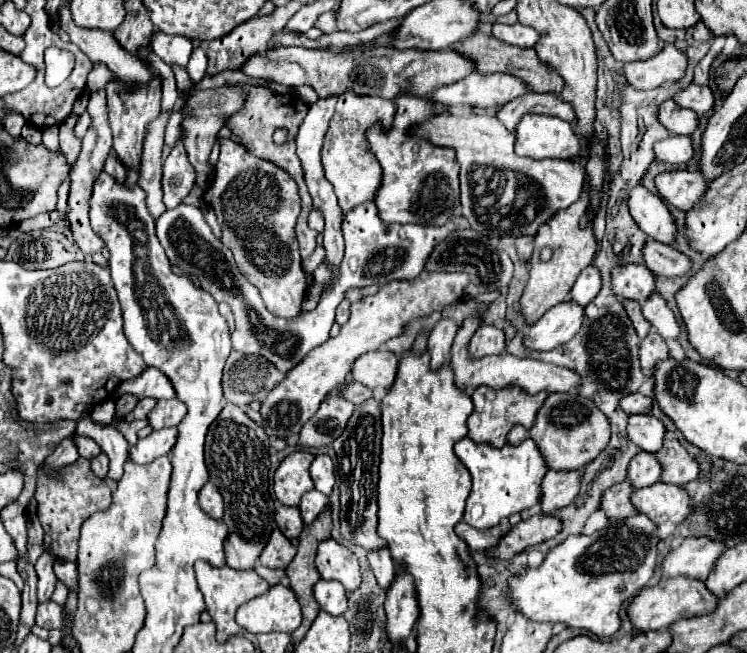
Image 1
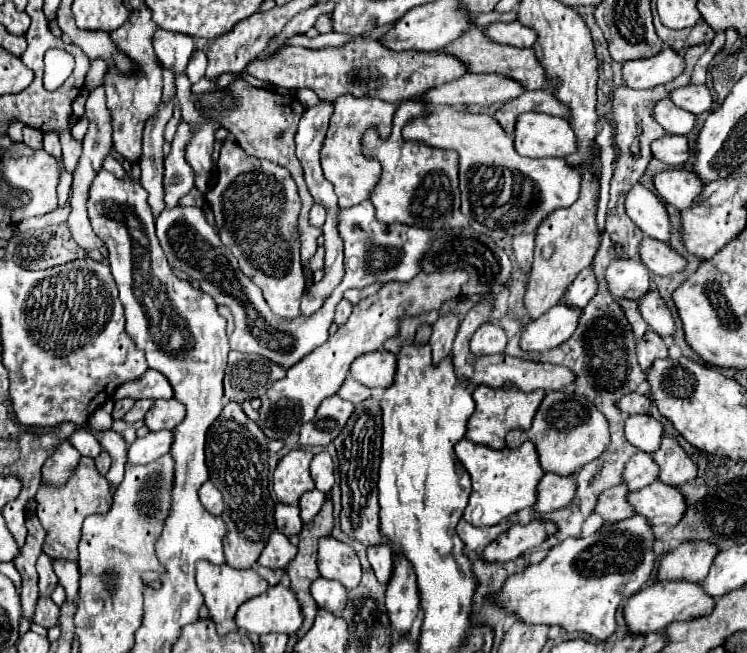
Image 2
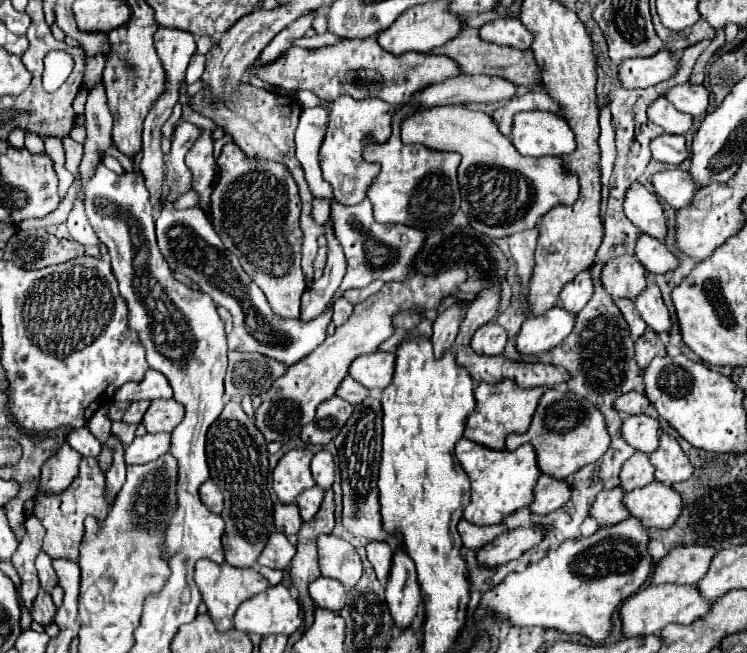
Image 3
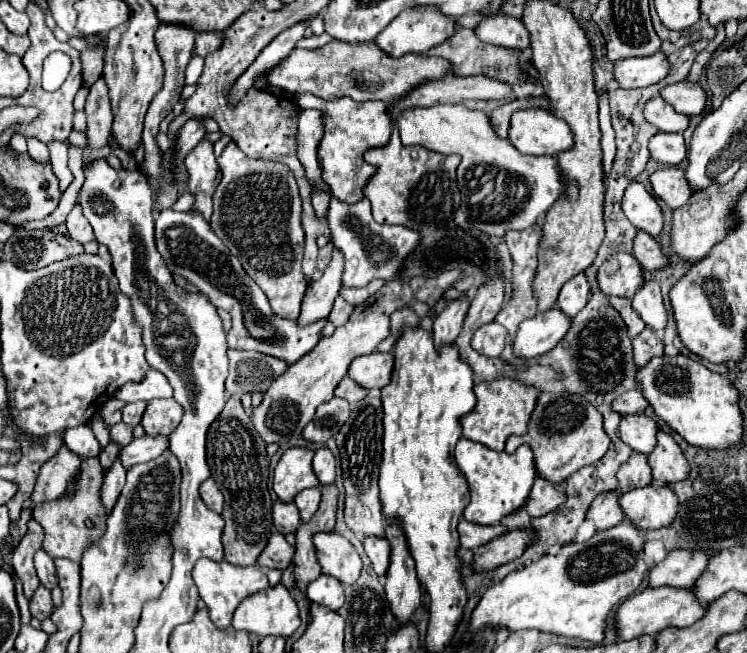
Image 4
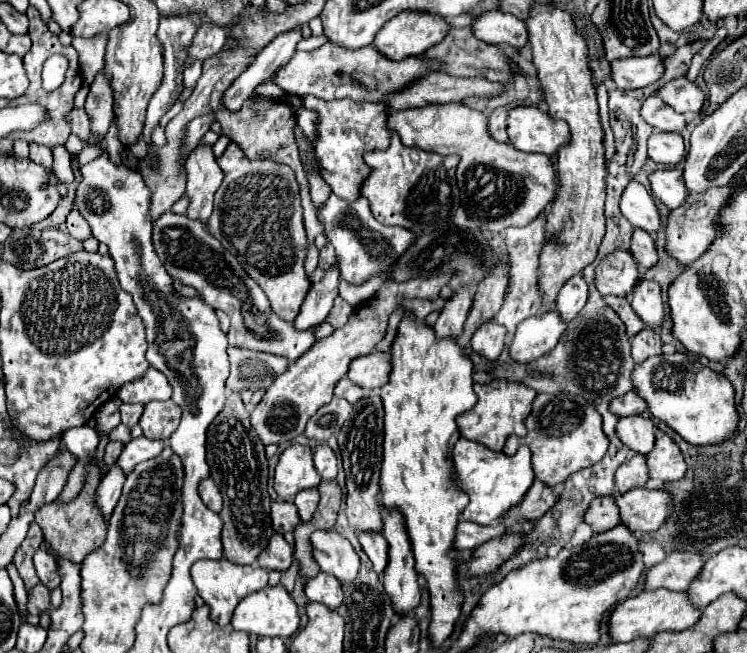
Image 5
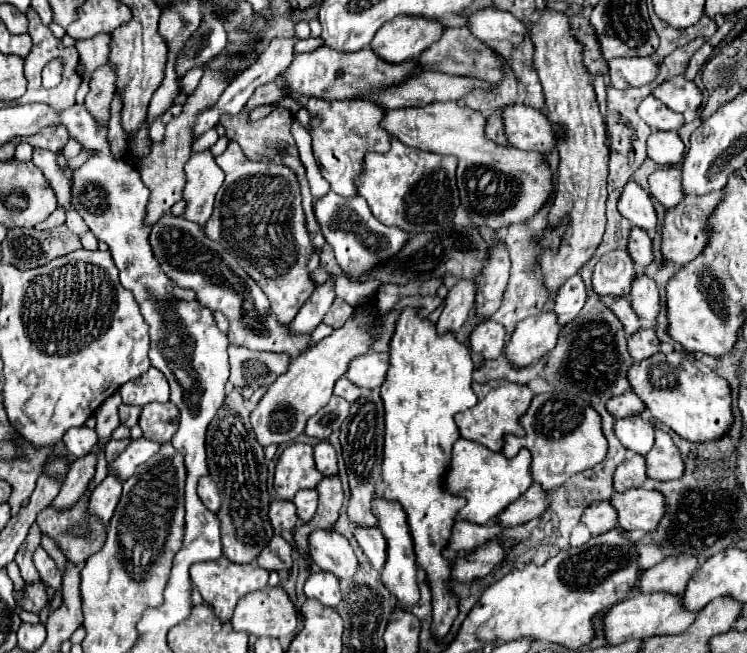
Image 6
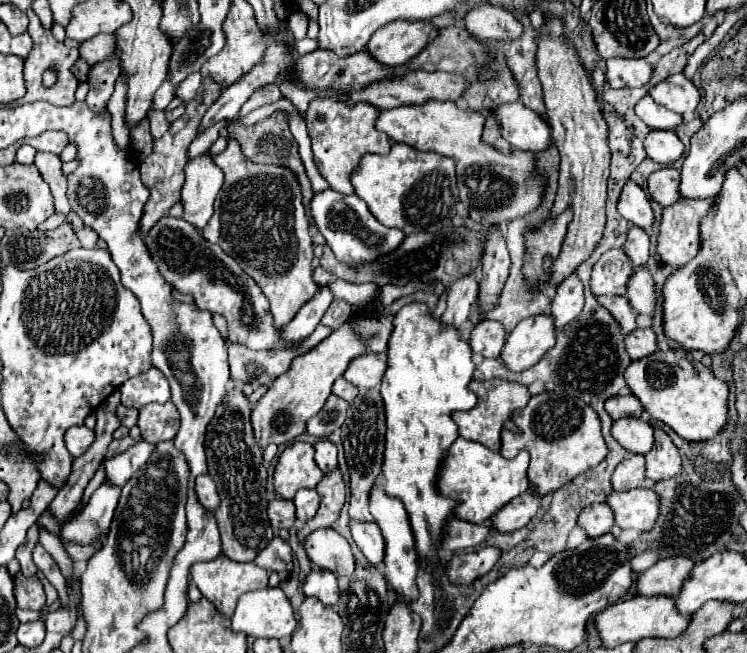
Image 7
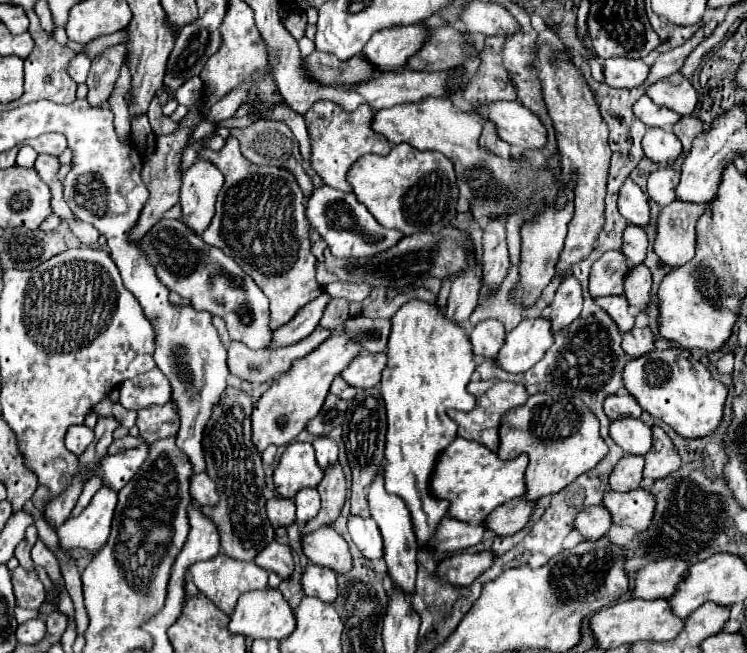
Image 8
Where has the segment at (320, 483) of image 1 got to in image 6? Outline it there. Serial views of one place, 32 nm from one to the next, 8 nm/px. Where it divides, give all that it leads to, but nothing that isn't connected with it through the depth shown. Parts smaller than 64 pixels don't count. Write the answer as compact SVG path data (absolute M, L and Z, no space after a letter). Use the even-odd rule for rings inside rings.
M318 442L314 446L314 460L316 460L316 466L318 470L324 474L324 476L330 476L330 474L336 474L338 472L338 466L336 466L336 450L330 442Z

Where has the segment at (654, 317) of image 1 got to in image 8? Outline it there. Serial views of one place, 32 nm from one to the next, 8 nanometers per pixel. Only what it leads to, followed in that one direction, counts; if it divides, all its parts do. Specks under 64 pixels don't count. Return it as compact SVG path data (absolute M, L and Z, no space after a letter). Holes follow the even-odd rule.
M644 262L630 266L630 270L624 278L624 296L628 298L630 306L634 306L636 310L642 312L650 300L650 286L652 286L650 268Z

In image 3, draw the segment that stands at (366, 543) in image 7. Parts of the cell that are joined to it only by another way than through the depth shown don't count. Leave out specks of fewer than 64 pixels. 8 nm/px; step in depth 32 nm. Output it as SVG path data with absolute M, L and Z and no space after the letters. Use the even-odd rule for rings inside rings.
M368 542L366 544L366 554L368 560L374 566L374 572L378 576L378 580L384 584L390 572L390 544L386 542Z

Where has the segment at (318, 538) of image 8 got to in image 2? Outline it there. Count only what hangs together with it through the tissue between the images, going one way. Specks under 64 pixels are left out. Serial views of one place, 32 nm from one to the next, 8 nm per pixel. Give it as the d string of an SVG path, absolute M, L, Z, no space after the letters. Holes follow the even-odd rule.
M334 536L318 540L318 568L324 578L338 580L348 590L358 586L362 576L362 566L354 548Z

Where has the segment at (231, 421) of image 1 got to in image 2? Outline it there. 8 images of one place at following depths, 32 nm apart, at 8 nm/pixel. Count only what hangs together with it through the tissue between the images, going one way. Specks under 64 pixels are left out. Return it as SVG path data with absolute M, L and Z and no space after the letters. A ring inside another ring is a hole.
M228 402L222 410L222 414L214 420L214 424L208 430L206 436L206 462L210 470L210 480L218 486L218 490L224 494L224 512L222 520L226 522L226 562L232 568L252 568L264 550L268 536L274 530L274 502L268 492L268 440L264 438L262 430L254 420L250 420L238 402Z

